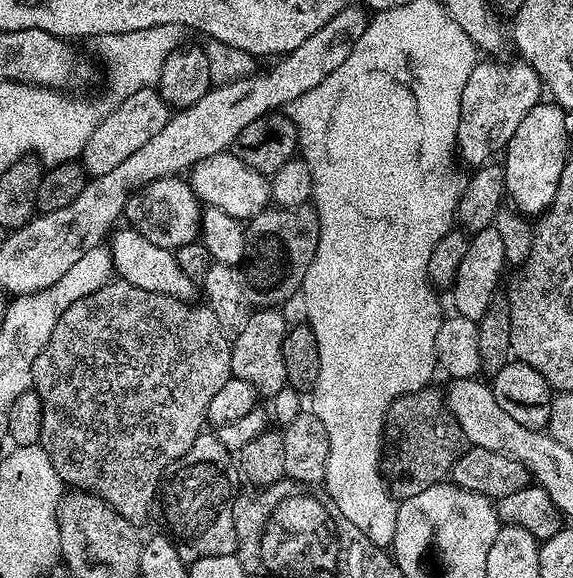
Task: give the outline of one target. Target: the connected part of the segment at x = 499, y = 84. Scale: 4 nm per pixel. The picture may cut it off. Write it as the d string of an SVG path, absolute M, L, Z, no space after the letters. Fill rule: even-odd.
M490 58L485 62L479 62L474 65L472 74L468 78L468 86L464 86L464 94L460 98L460 126L458 127L458 147L457 155L462 156L462 160L469 166L481 166L491 158L505 149L506 144L512 138L512 134L516 134L516 126L520 126L520 122L524 118L524 114L528 110L532 110L532 106L536 106L543 99L544 85L534 67L525 62L517 62L518 64L497 64L497 59Z

